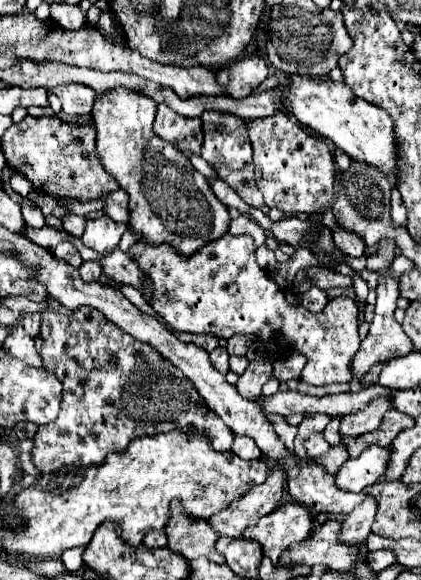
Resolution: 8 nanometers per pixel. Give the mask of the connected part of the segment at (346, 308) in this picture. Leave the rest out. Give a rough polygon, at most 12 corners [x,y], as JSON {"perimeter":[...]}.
{"perimeter":[[250,234],[128,252],[188,334],[274,334],[302,382],[350,382],[356,302],[288,302]]}

